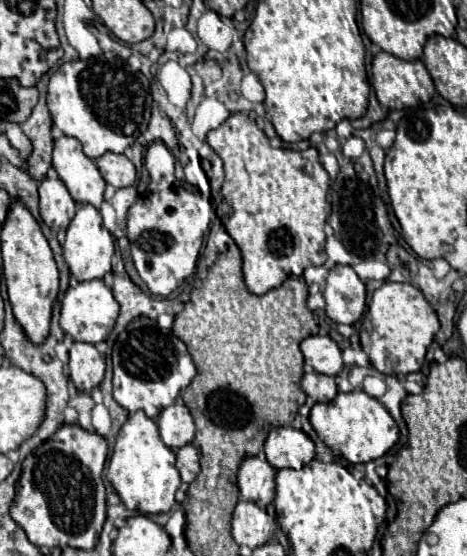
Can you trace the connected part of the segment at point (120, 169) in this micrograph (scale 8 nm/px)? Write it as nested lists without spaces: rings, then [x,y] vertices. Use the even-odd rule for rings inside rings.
[[[105,153],[97,161],[97,169],[101,177],[113,185],[115,189],[121,187],[131,187],[137,181],[137,171],[135,165],[125,157],[125,155],[115,155],[115,153]]]

